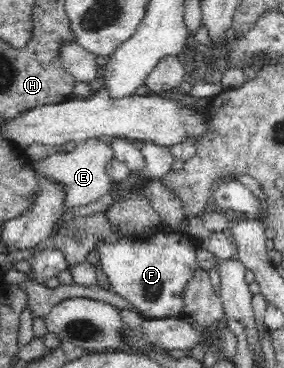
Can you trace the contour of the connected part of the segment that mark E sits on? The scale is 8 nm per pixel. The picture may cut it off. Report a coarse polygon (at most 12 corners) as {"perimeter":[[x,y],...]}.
{"perimeter":[[90,139],[72,152],[29,157],[36,192],[44,177],[64,189],[64,212],[110,189],[110,142]]}

